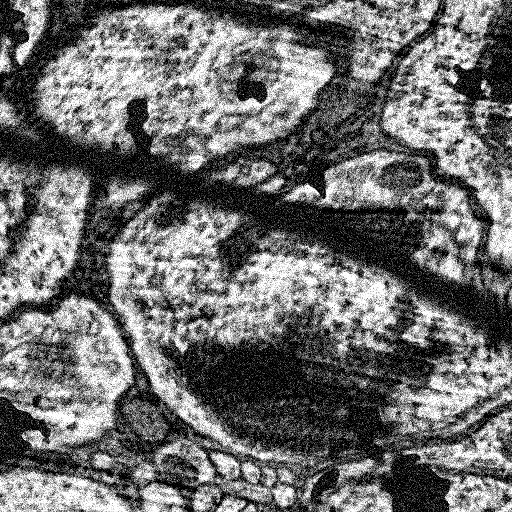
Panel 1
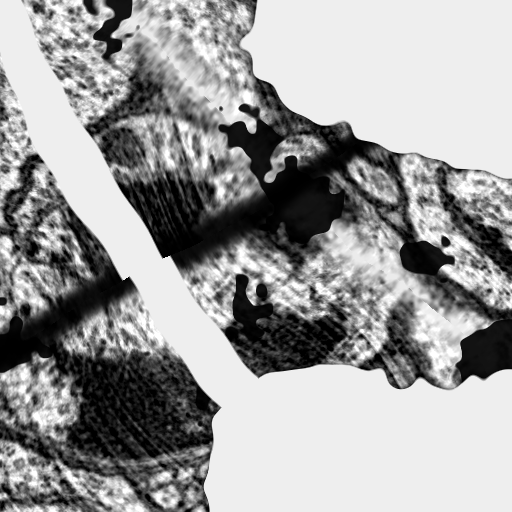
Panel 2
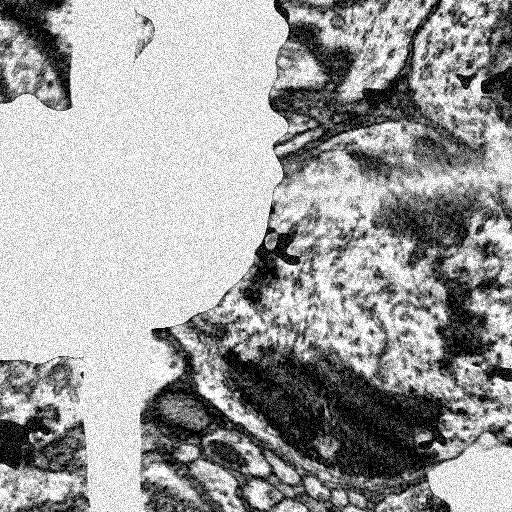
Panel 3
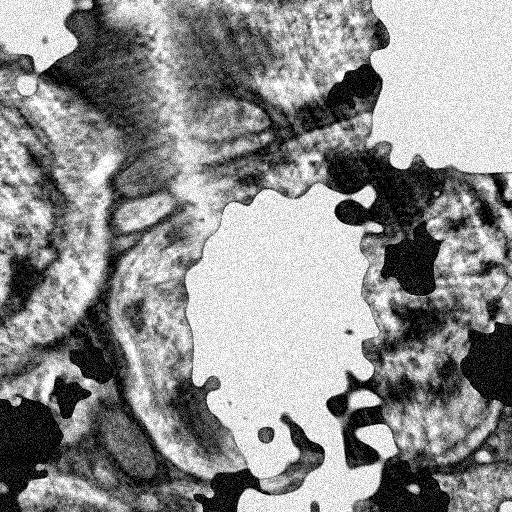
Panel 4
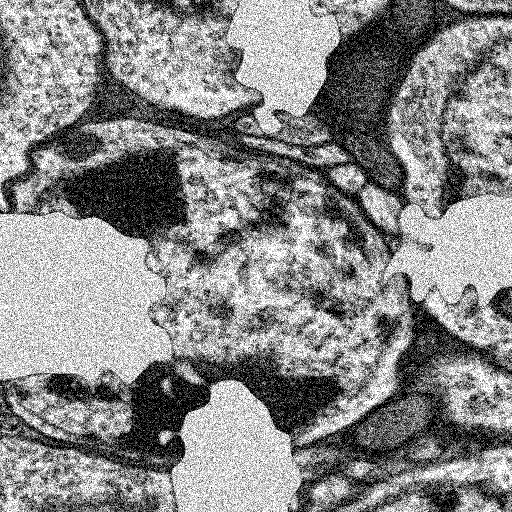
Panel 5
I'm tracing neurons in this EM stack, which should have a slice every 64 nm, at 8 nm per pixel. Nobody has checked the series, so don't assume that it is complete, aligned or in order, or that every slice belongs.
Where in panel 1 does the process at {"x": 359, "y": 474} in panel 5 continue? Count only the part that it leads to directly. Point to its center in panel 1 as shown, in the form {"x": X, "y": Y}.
{"x": 144, "y": 474}

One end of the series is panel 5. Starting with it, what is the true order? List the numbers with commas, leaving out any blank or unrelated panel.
5, 4, 2, 3, 1

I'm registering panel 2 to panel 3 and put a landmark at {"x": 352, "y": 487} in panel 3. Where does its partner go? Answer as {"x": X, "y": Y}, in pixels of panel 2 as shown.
{"x": 171, "y": 466}

